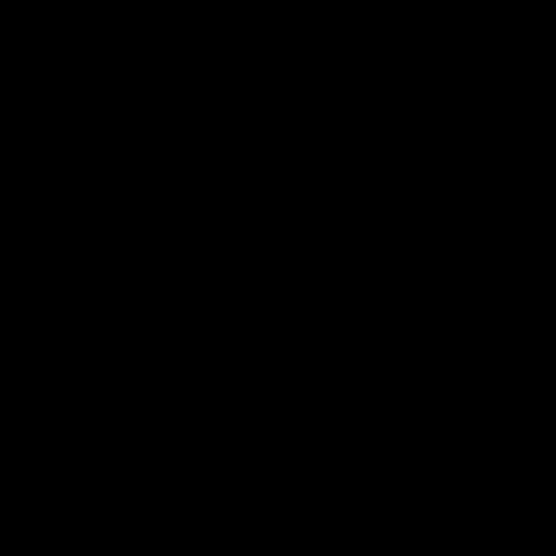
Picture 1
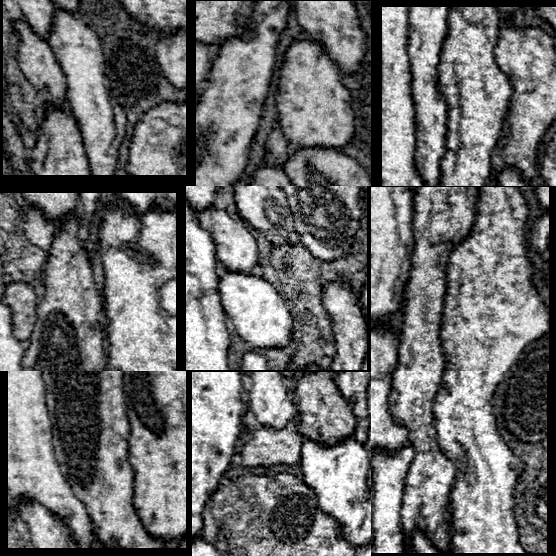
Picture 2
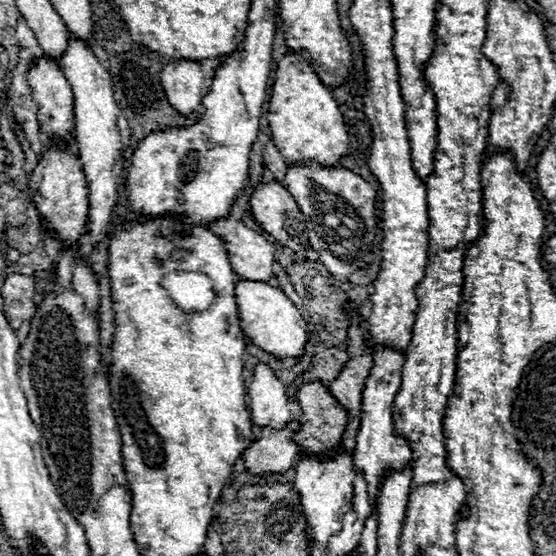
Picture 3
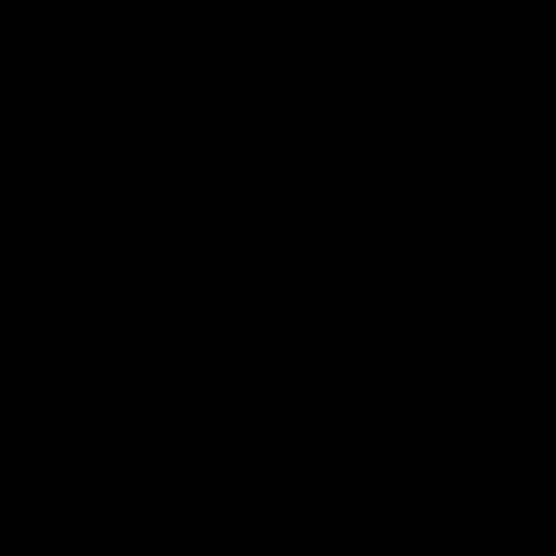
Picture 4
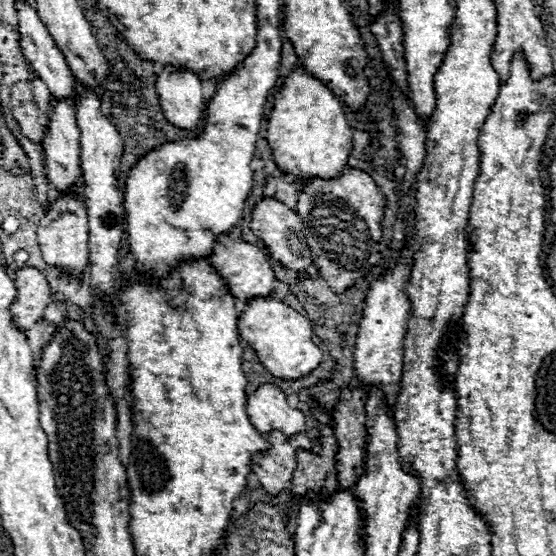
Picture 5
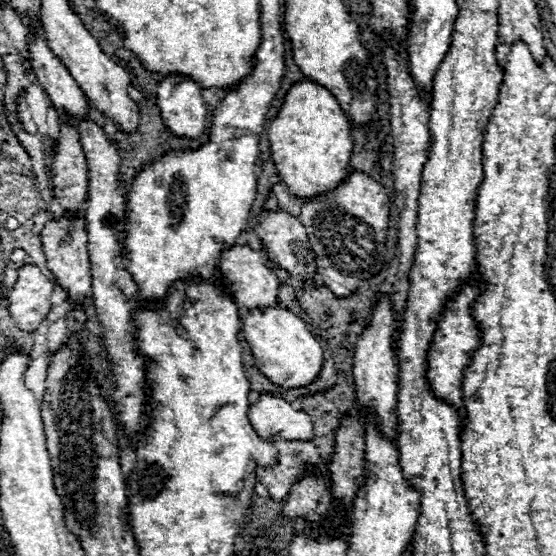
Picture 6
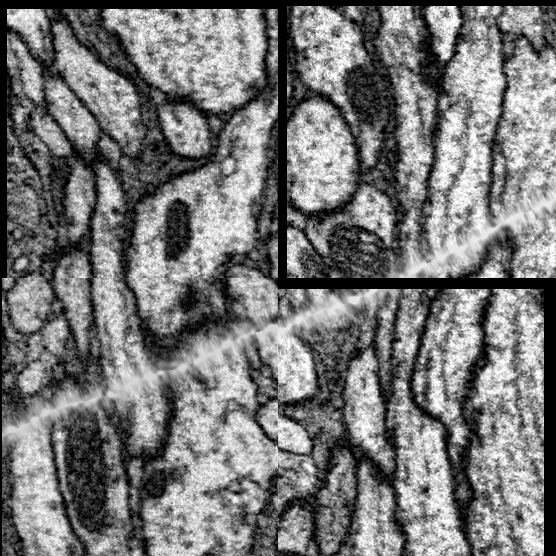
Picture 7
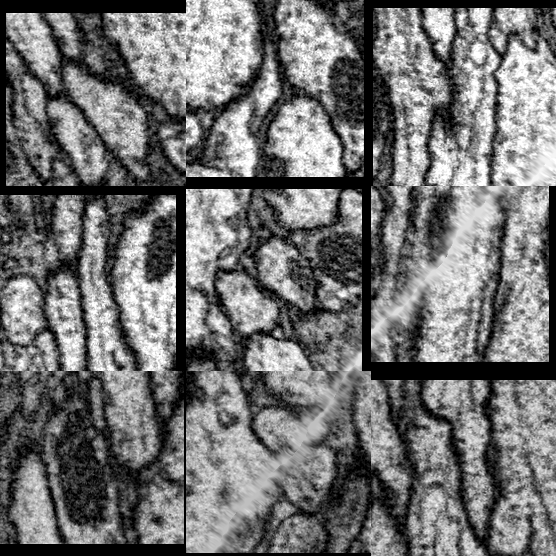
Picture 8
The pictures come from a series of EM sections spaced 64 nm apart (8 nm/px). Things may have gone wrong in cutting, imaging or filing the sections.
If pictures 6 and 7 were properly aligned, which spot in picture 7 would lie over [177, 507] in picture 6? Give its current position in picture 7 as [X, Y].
[182, 504]

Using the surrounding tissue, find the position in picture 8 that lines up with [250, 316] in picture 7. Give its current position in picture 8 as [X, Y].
[239, 321]

